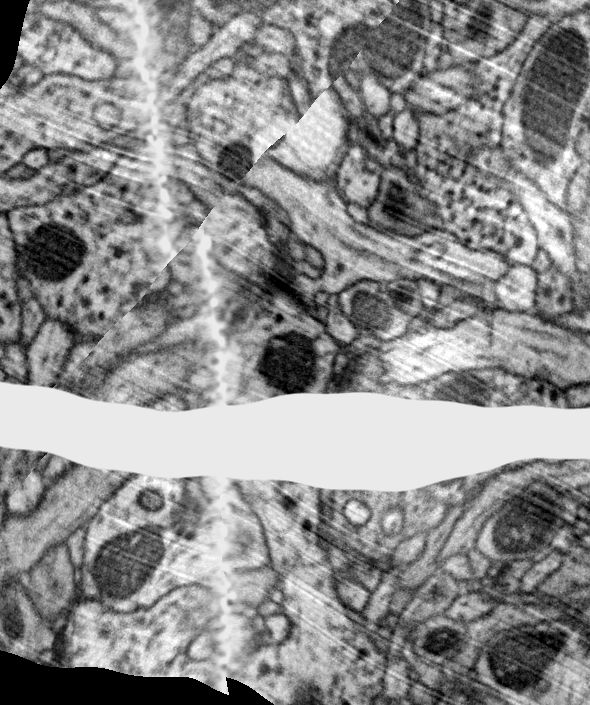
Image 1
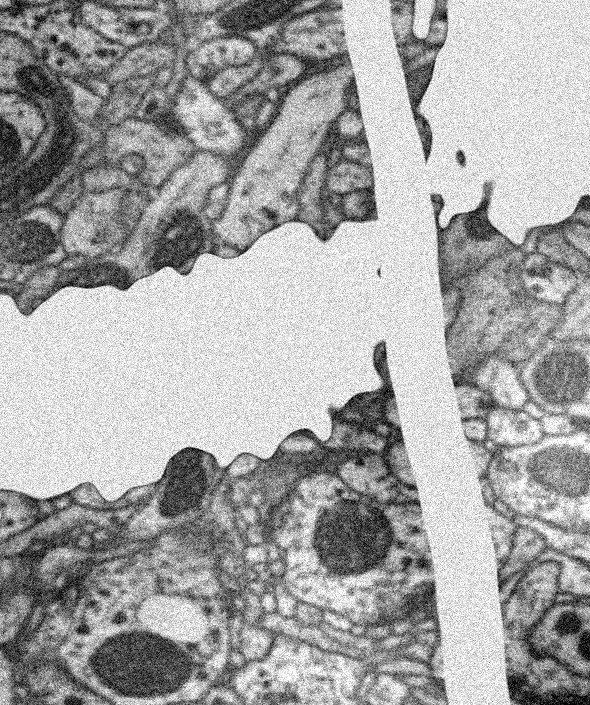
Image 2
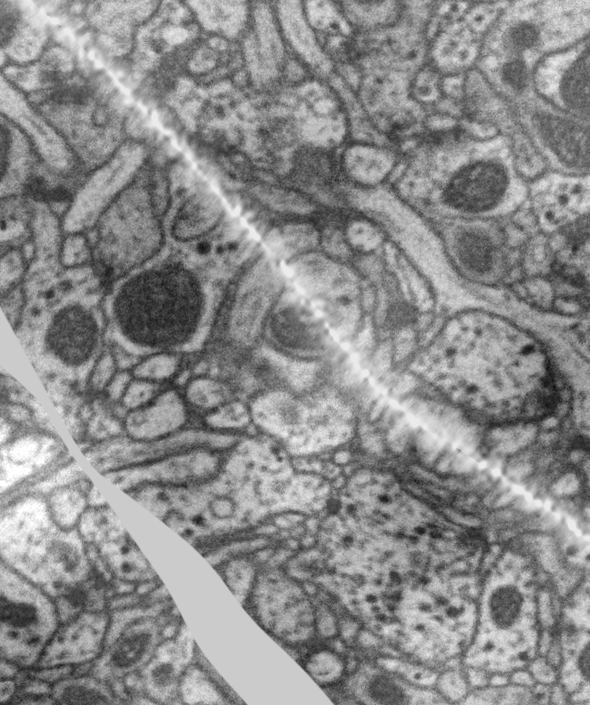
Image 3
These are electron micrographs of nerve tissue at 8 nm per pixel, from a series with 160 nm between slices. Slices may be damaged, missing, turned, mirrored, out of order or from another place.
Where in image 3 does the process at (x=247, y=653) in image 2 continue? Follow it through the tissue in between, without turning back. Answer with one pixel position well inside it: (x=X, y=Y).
(x=284, y=611)

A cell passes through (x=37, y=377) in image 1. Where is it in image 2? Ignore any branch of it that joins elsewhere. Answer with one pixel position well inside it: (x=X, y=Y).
(x=222, y=702)

